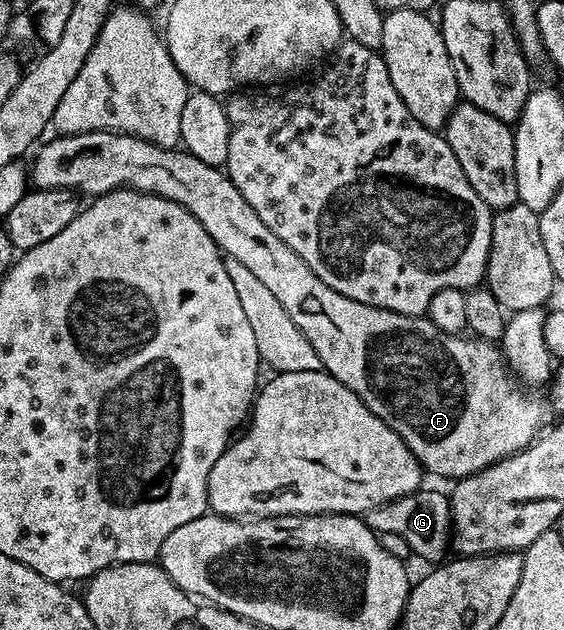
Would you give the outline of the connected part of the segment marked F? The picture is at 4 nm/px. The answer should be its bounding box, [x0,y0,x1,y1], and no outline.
[28,129,548,479]

